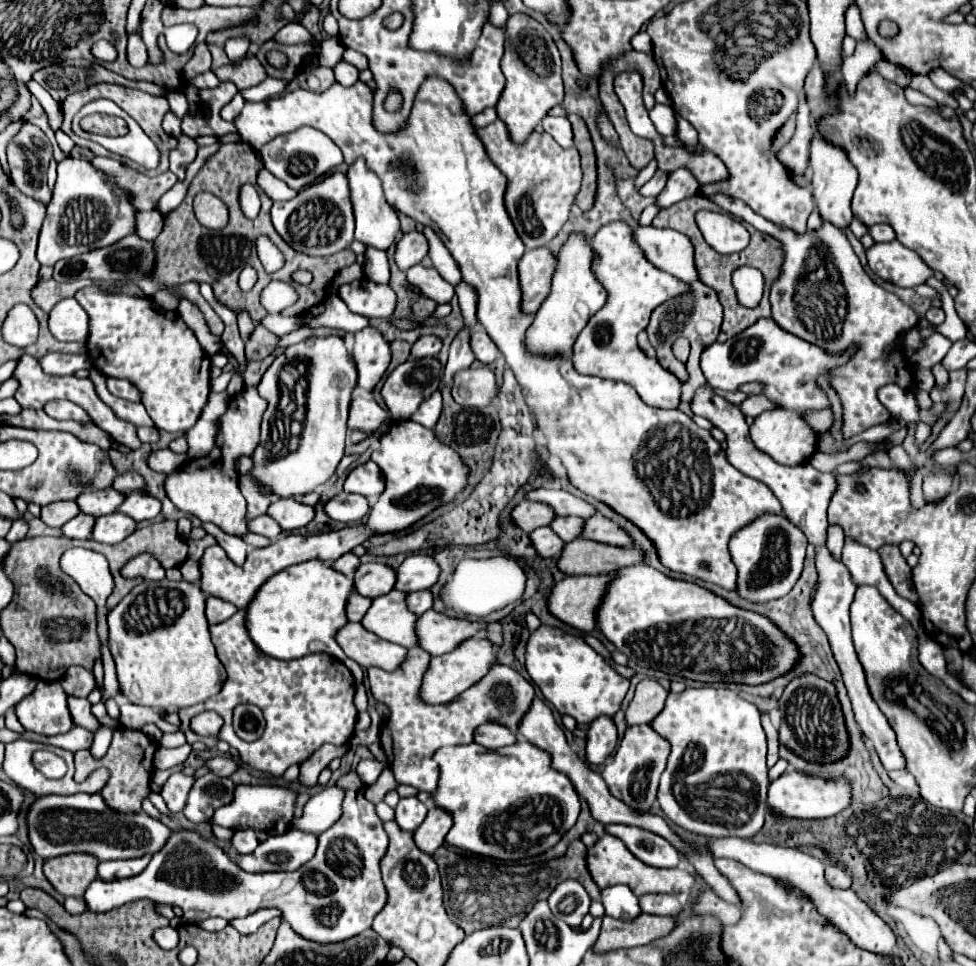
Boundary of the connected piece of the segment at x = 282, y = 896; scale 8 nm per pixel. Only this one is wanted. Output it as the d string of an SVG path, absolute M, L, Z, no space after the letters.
M355 772L341 776L337 780L337 786L345 788L343 814L331 828L319 834L317 854L313 856L313 860L303 864L299 870L249 874L249 872L243 872L237 864L233 864L231 858L223 854L213 842L201 838L197 832L179 830L171 834L163 850L153 856L153 860L141 874L133 878L113 880L113 882L93 880L85 892L87 910L99 914L99 912L109 912L111 908L127 904L131 900L149 898L159 904L179 906L183 910L183 922L201 922L209 916L231 920L231 918L243 918L259 908L277 908L283 920L291 924L291 928L305 940L315 940L319 944L335 944L351 936L357 936L359 932L365 932L367 928L371 928L373 916L387 902L387 892L385 892L385 886L381 882L381 872L379 872L379 860L387 852L387 834L383 830L383 822L375 814L375 806L369 800L365 800L365 786Z

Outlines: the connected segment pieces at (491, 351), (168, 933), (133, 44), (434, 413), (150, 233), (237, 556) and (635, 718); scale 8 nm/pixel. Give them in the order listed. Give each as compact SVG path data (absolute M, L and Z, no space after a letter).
M481 326L471 332L471 350L475 352L475 358L483 364L491 364L499 352L493 340L487 336L487 332Z
M171 926L163 927L162 929L156 929L153 933L153 938L159 946L164 950L171 950L171 948L176 948L179 943L179 934L177 929Z
M128 36L127 60L135 68L141 68L147 64L147 50L139 36Z
M435 390L435 392L431 394L431 398L425 400L425 402L419 406L419 410L411 416L411 420L423 424L425 428L433 428L433 426L437 424L437 420L439 420L439 414L441 414L441 392Z
M151 210L151 212L137 212L135 214L135 234L143 240L155 240L163 228L161 214Z
M201 524L201 528L217 538L217 544L227 552L227 556L235 562L235 564L243 564L245 556L247 556L247 544L237 538L237 536L229 536L225 534L221 528L217 528L215 524Z
M641 680L637 684L635 696L633 696L629 708L625 710L625 722L629 726L651 722L663 710L665 698L667 698L667 690L659 682Z

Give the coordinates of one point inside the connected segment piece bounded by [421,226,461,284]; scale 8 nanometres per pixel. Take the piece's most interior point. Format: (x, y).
(444, 263)

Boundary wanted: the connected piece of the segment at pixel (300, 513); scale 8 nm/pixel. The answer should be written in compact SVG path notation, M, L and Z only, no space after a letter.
M287 498L287 500L275 500L267 508L267 514L271 518L275 518L275 522L285 532L291 532L291 530L303 528L307 522L311 522L315 512L313 512L313 506L305 506L293 498Z

